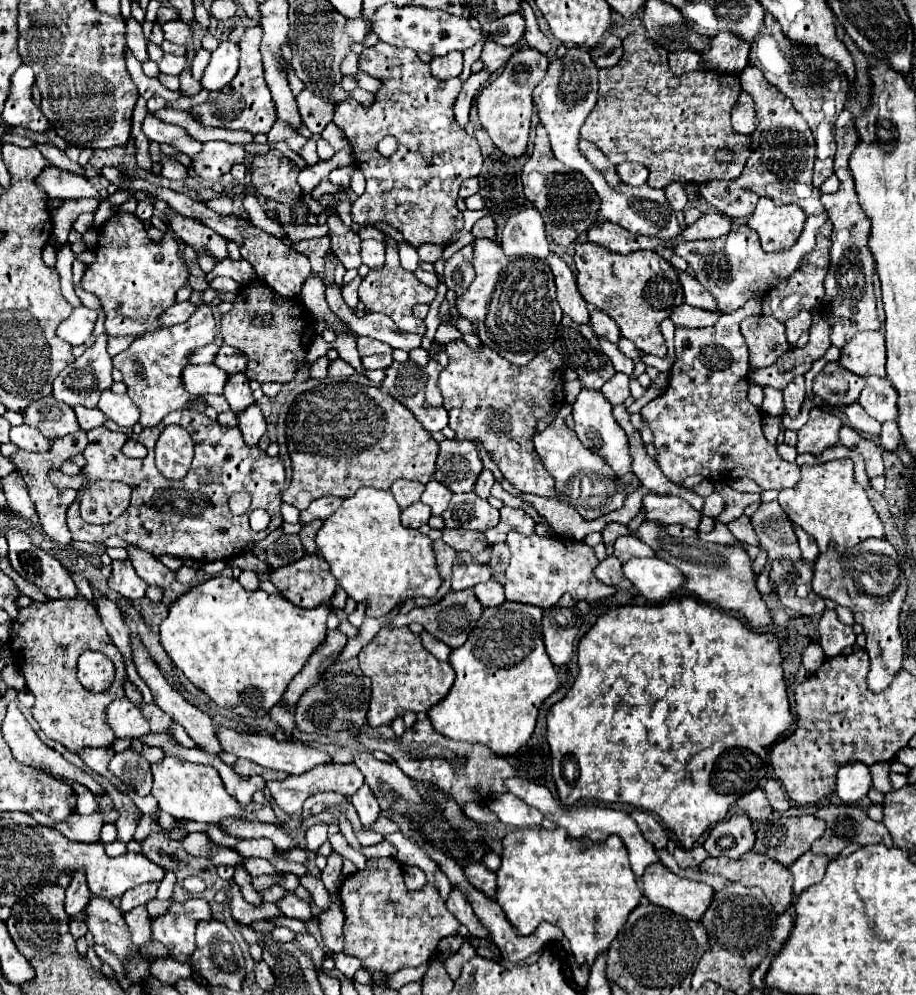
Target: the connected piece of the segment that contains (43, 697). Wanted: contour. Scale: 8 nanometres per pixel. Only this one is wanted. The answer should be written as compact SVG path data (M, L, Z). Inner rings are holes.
M77 597L77 601L35 601L21 609L11 627L11 651L13 665L25 675L27 689L35 695L33 719L49 739L59 741L73 753L87 747L113 745L115 735L105 723L105 709L111 701L125 697L123 679L127 671L95 607L85 597ZM85 651L101 651L115 665L115 681L103 693L91 693L78 681L77 661Z

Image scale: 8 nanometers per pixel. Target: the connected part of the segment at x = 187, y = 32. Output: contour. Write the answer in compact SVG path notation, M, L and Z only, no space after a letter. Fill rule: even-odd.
M167 21L161 25L163 35L167 41L177 43L177 45L189 45L193 39L193 31L183 23L183 21Z

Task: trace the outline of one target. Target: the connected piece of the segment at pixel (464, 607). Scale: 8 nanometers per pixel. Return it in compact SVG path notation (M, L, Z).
M467 589L467 591L449 591L437 603L431 603L427 607L411 609L407 615L403 615L403 619L405 619L403 625L409 625L411 621L415 621L415 623L423 625L423 629L427 633L431 633L439 641L447 643L451 649L457 649L457 647L461 647L467 641L467 635L473 629L473 625L477 623L477 619L481 617L481 613L483 613L483 605L477 601L477 597L473 595L471 589Z

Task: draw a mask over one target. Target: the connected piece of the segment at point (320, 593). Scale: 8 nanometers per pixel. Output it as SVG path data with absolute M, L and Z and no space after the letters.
M317 553L305 555L291 565L273 569L269 573L269 581L293 605L305 609L329 603L337 587L335 577L329 573L329 563Z

